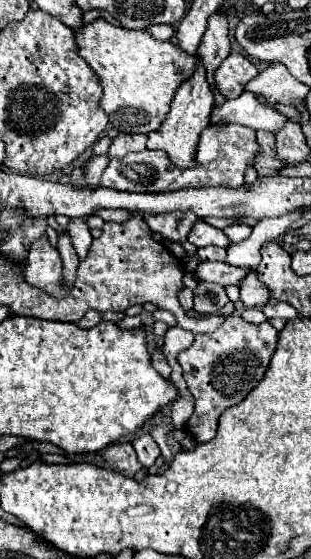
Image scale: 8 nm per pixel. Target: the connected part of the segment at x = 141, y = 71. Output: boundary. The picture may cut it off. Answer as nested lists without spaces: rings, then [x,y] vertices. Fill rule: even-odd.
[[[103,17],[87,23],[77,35],[81,57],[101,79],[101,105],[109,113],[111,127],[127,133],[151,133],[165,121],[173,95],[181,83],[193,77],[197,57],[185,53],[177,43],[157,41],[147,31],[133,31],[105,21]]]

